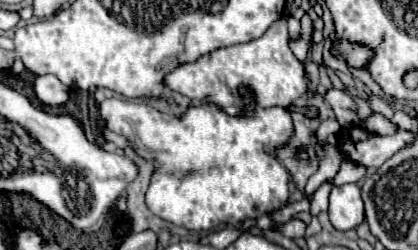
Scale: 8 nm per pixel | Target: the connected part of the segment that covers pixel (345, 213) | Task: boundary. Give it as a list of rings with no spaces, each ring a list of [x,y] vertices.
[[[346,183],[340,187],[332,187],[328,215],[332,225],[340,231],[358,227],[364,221],[364,205],[358,185]]]

